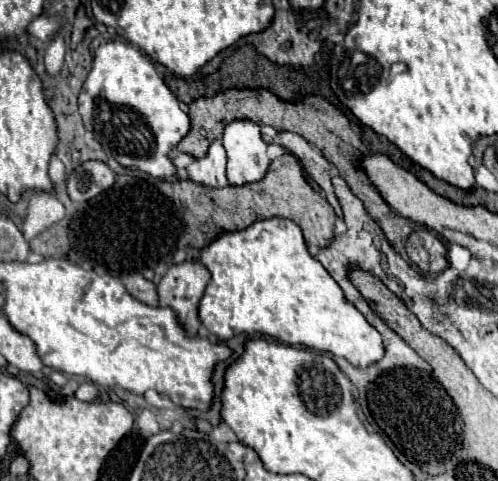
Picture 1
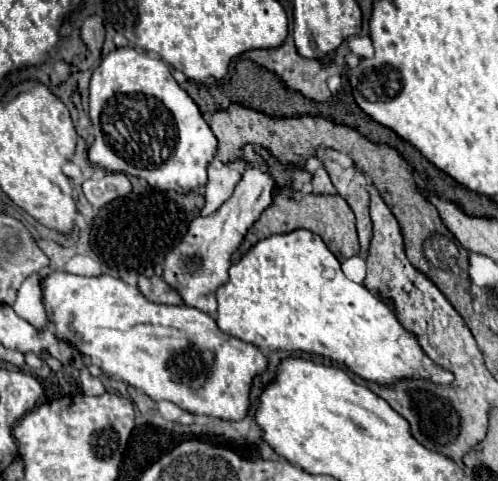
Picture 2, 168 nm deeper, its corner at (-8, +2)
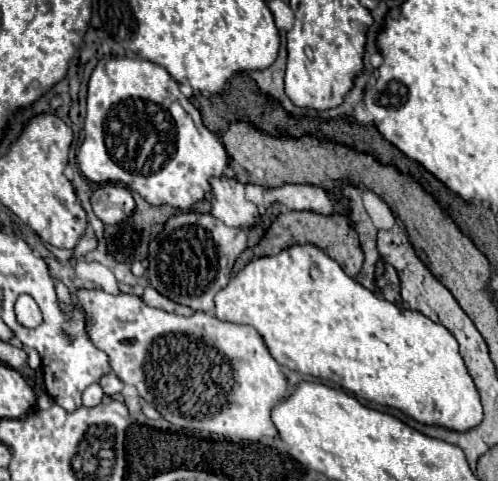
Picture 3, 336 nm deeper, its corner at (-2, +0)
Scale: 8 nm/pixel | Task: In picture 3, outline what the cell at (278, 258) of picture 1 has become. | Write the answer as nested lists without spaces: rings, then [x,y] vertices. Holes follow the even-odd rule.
[[[292,244],[278,256],[262,256],[248,262],[214,296],[214,302],[218,320],[252,326],[262,336],[272,358],[290,370],[334,382],[354,396],[402,410],[422,424],[466,430],[482,420],[482,404],[454,336],[424,314],[400,310],[366,290],[314,244]]]

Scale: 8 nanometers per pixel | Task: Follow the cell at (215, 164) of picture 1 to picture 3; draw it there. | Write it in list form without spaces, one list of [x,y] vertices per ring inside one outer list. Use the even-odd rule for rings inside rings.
[[[228,176],[220,178],[210,178],[212,186],[212,216],[220,218],[228,226],[242,226],[242,228],[252,228],[258,224],[258,208],[246,200],[244,196],[244,184],[232,182]]]

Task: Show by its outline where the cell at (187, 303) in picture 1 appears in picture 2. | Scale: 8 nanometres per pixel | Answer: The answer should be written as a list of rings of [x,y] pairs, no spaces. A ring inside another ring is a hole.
[[[244,146],[246,170],[232,198],[210,216],[196,216],[184,238],[164,258],[164,280],[176,288],[186,306],[198,308],[210,316],[216,316],[216,288],[228,282],[228,266],[232,254],[240,248],[246,232],[252,228],[256,218],[270,206],[274,180],[266,162],[256,154],[254,146]]]

